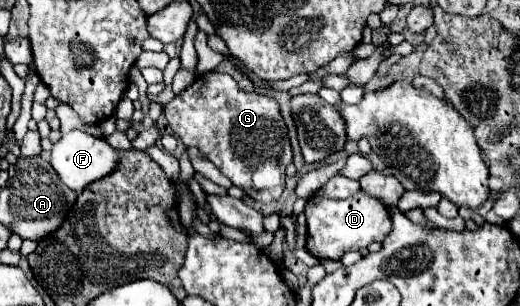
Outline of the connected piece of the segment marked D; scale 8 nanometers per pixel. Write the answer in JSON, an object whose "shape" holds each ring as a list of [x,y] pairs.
{"shape":[[[359,189],[347,199],[329,199],[315,195],[305,209],[307,217],[307,251],[317,259],[339,261],[345,251],[359,251],[373,241],[383,241],[391,231],[391,213],[375,197]]]}

